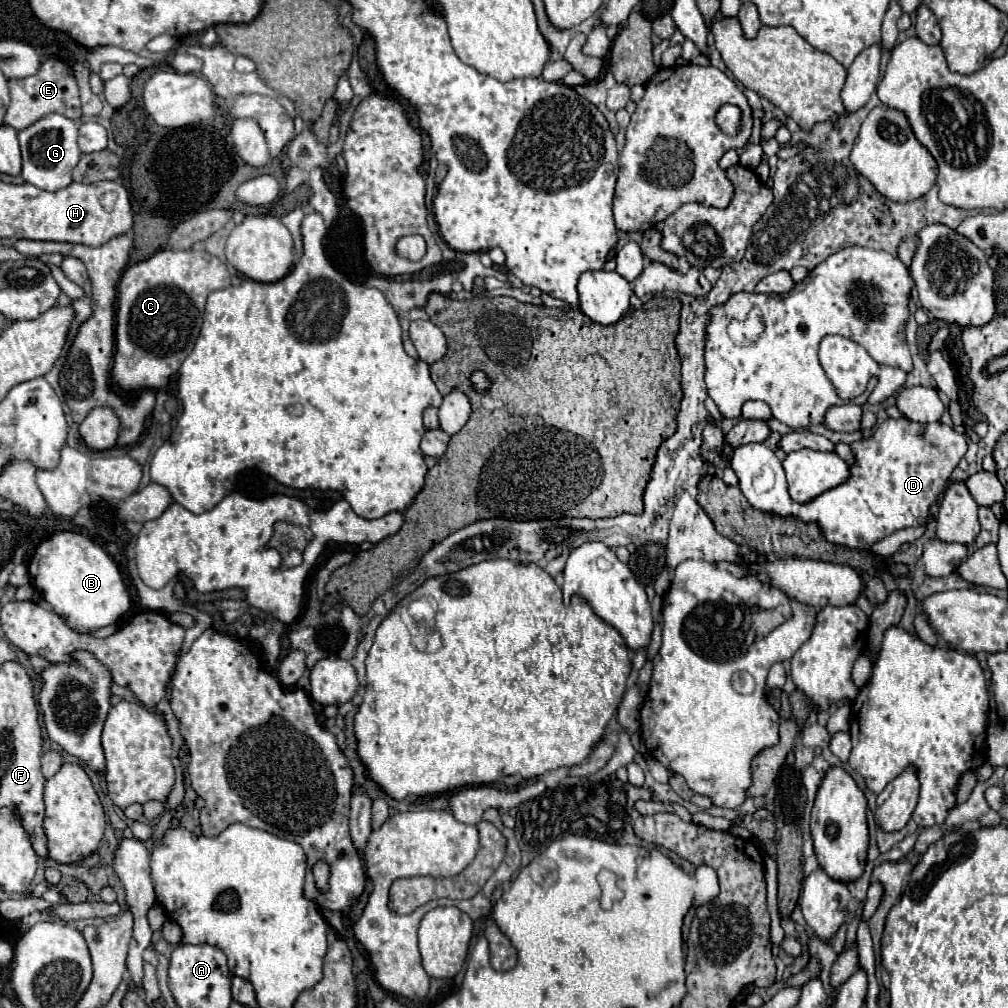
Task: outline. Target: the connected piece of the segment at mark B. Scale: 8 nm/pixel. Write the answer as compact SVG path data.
M59 532L41 542L31 558L29 576L53 610L67 618L69 628L77 632L105 628L131 608L131 598L117 564L101 544L83 534Z

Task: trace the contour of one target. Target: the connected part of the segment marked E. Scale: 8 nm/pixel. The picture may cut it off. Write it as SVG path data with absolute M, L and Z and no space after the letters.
M51 54L41 62L39 70L33 76L9 80L9 92L11 92L11 104L9 104L7 114L5 114L5 124L15 128L15 130L25 130L31 124L35 124L37 120L53 114L53 112L57 112L65 118L71 118L71 120L81 118L77 80L65 62L51 56Z

